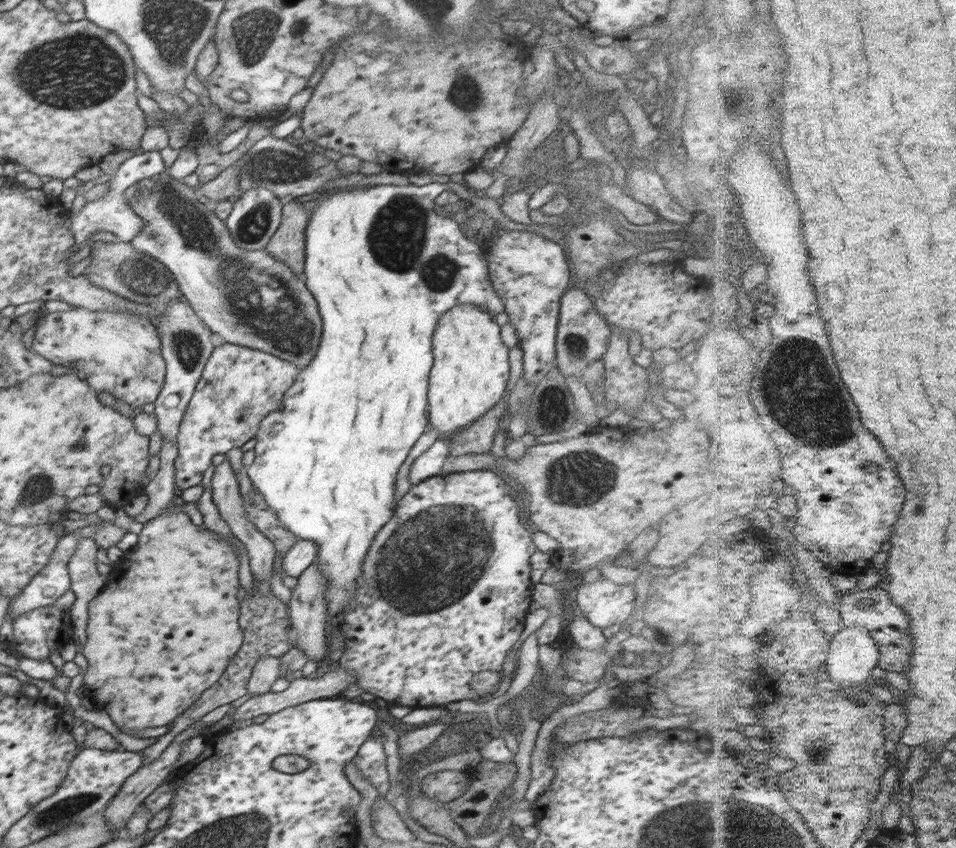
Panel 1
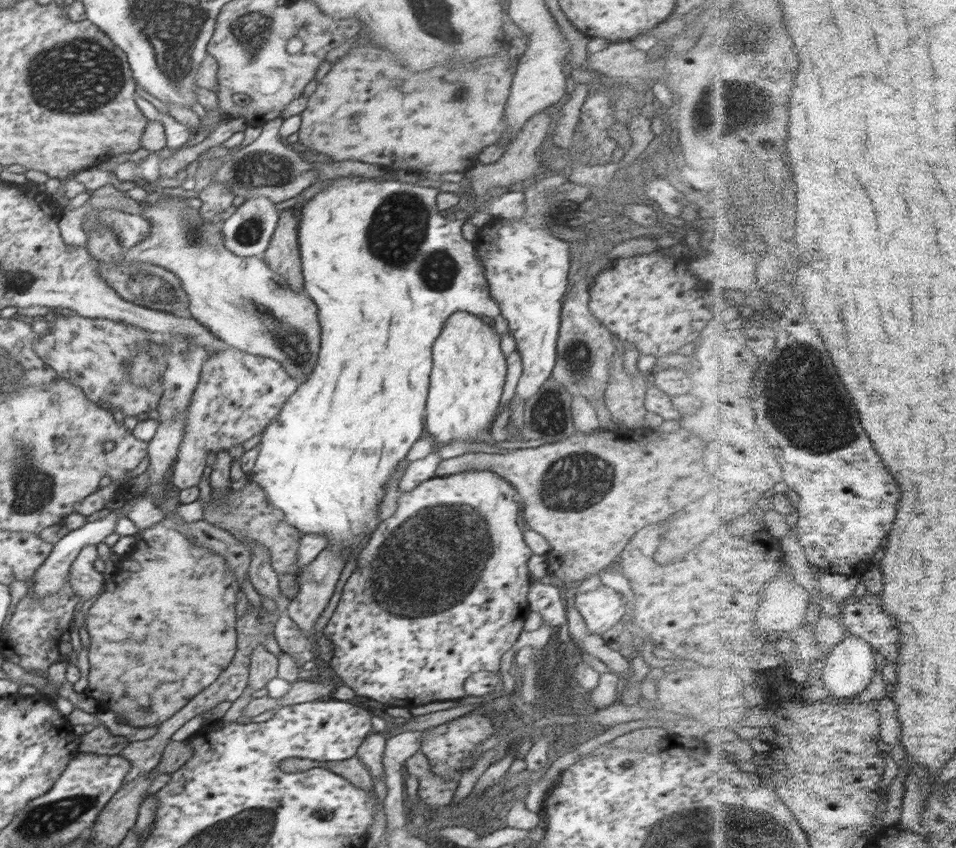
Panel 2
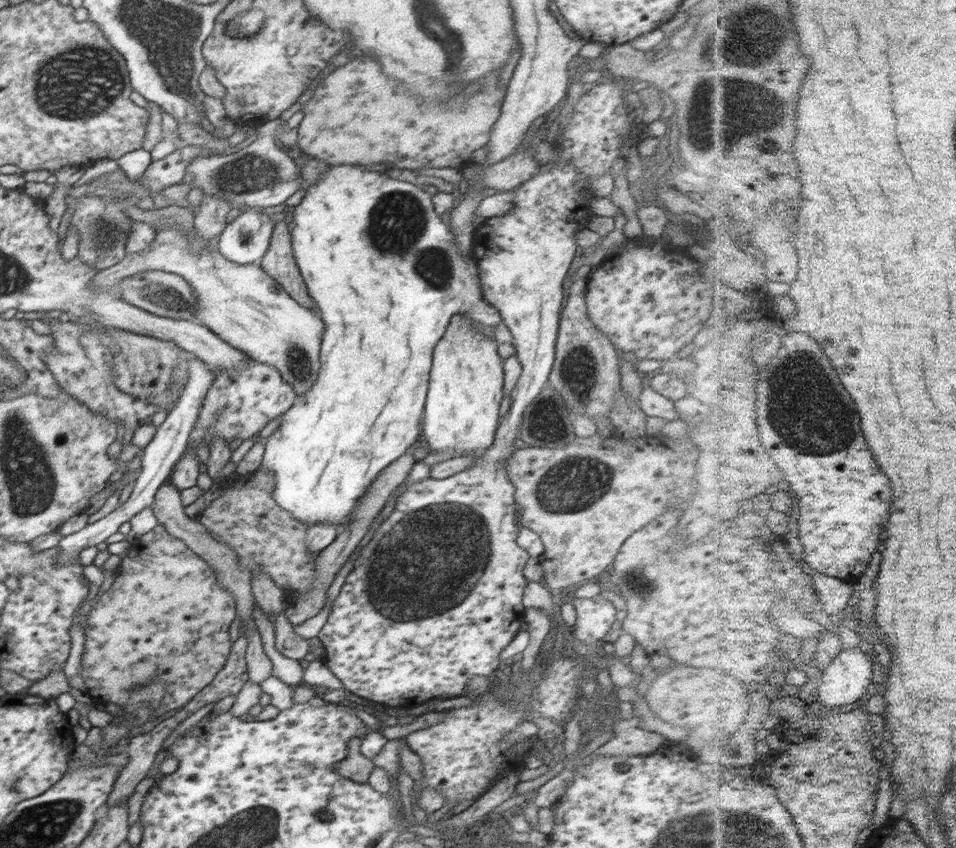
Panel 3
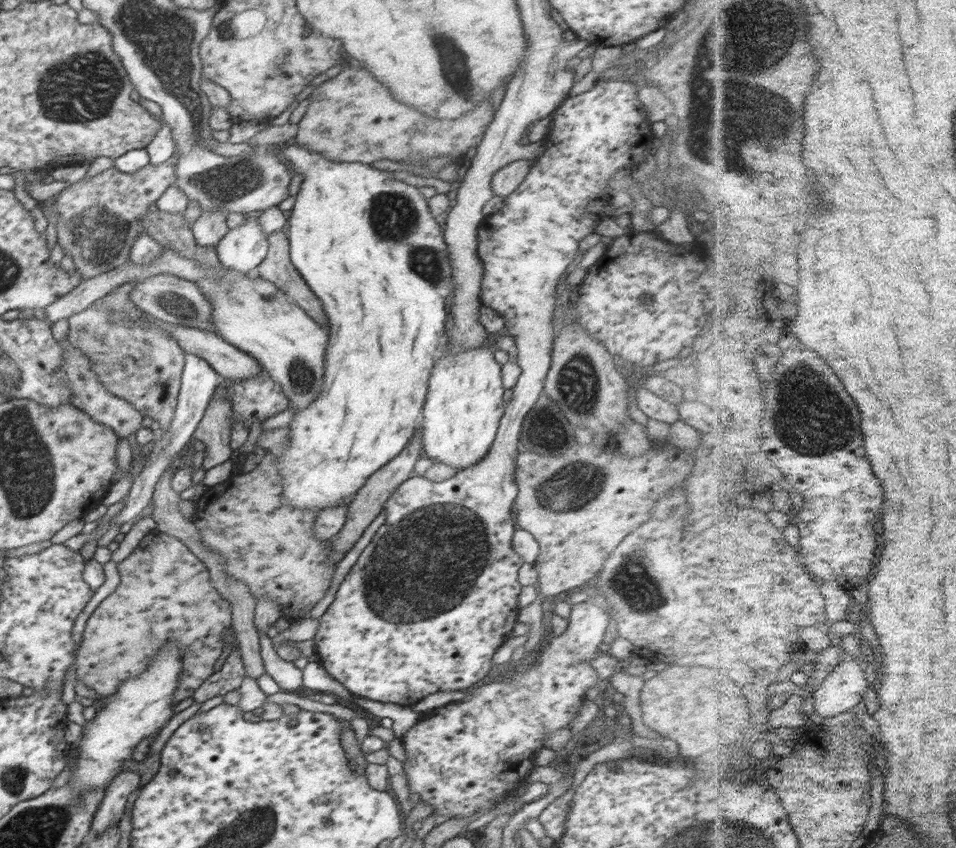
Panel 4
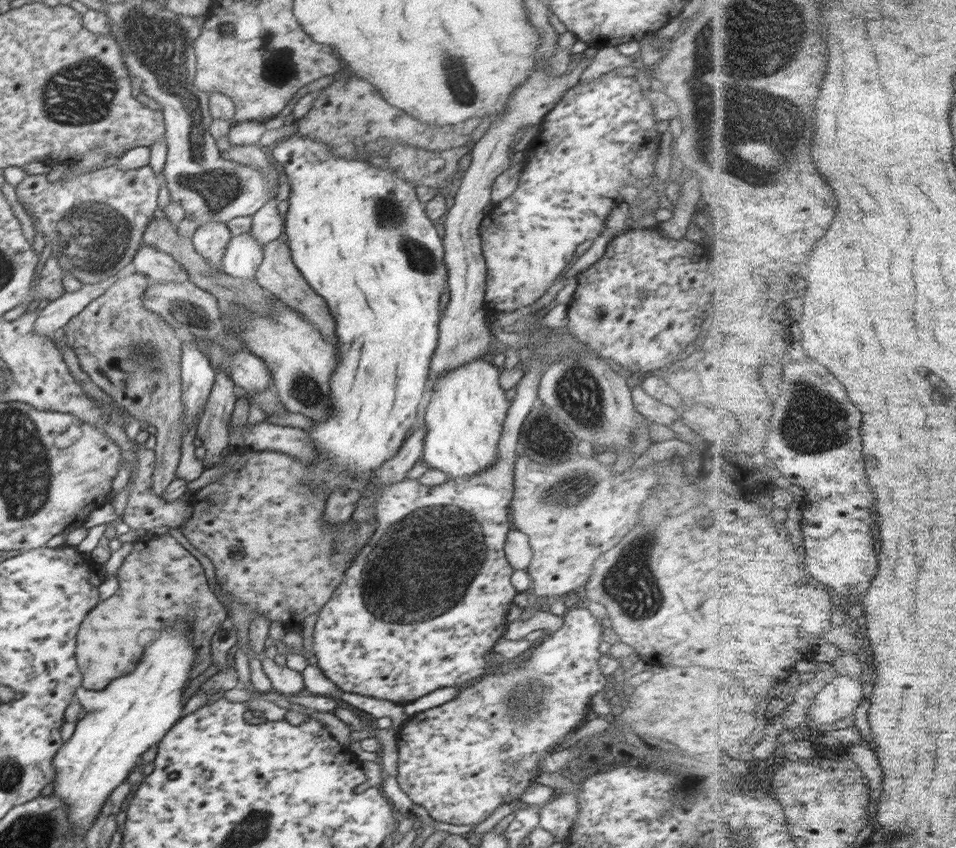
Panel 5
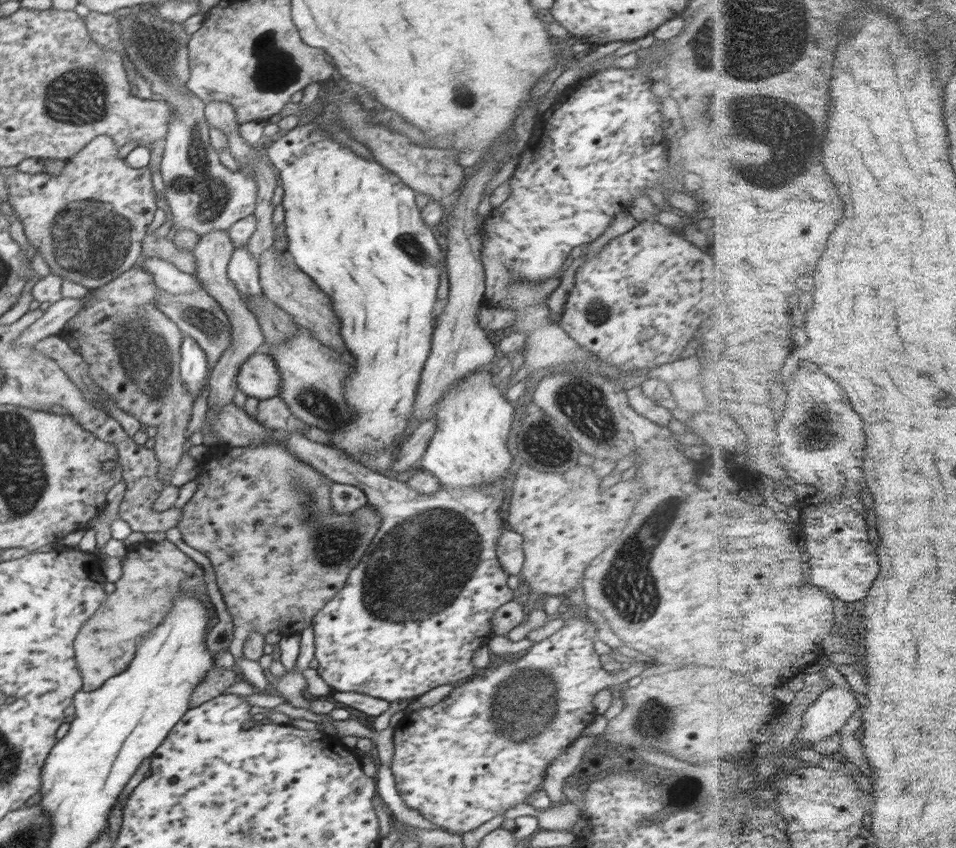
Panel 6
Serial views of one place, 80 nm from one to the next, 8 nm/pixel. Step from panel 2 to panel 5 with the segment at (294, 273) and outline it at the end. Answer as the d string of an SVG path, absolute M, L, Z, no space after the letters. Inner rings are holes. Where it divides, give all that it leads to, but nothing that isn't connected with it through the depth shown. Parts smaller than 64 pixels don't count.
M277 238L263 247L263 261L257 268L255 276L256 282L263 289L269 294L275 295L278 299L281 299L284 304L294 308L302 318L306 318L313 324L324 339L336 341L337 336L335 329L337 322L331 315L327 302L308 284L305 276L293 263L287 243L282 241L281 238Z

